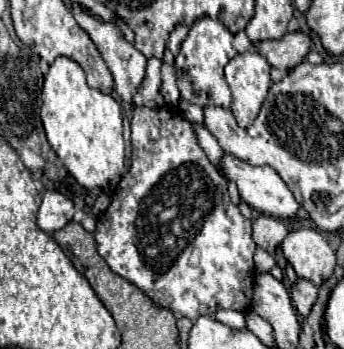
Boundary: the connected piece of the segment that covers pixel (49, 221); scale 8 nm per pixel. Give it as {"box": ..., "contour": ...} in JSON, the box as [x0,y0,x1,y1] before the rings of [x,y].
{"box":[38,191,74,235],"contour":[[[46,191],[38,209],[38,227],[52,235],[54,231],[62,229],[68,221],[72,221],[74,213],[74,203],[66,195],[58,191]]]}

